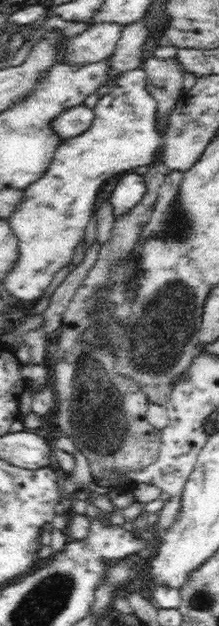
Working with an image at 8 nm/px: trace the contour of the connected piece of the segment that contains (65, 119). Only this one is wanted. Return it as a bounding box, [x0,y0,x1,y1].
[51,105,95,140]

